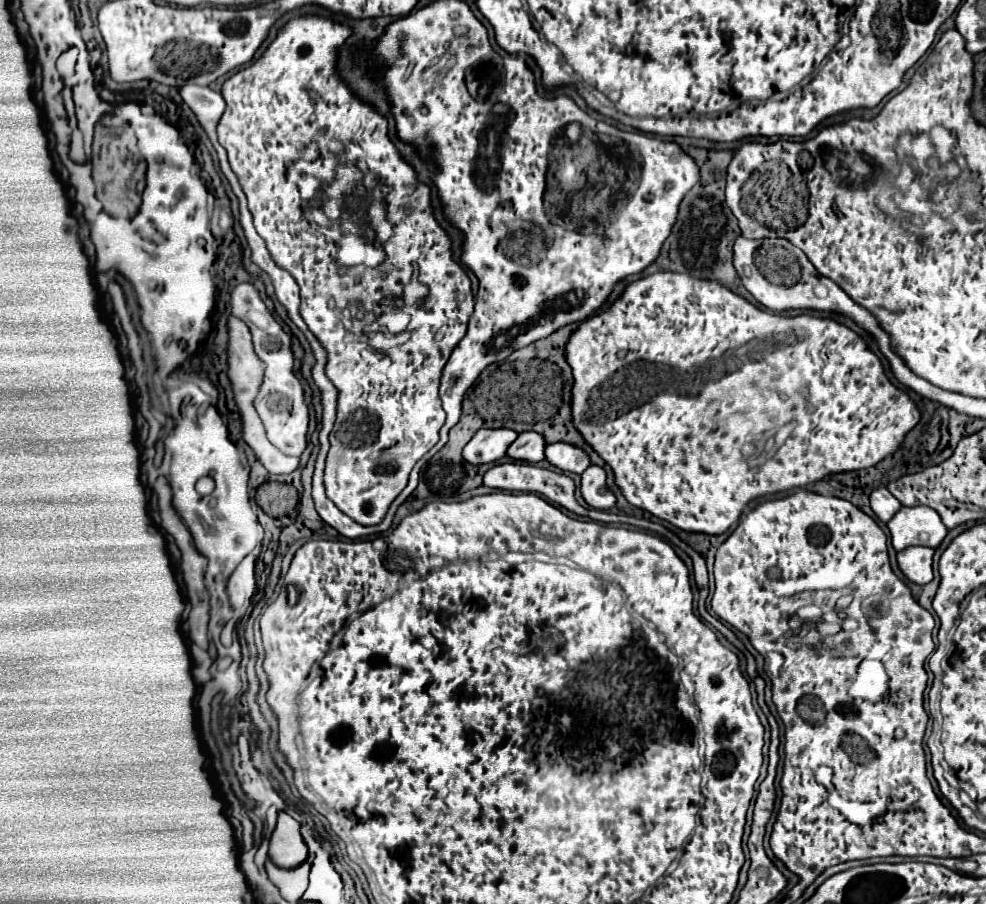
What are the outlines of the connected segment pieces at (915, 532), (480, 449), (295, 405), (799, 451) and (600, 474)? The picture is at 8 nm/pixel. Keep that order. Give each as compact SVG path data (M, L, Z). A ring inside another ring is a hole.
M903 506L889 520L887 528L891 532L891 542L897 552L909 546L936 549L947 534L947 528L941 522L939 514L927 506L913 506L913 508Z
M479 428L463 450L463 458L471 464L497 462L507 454L507 448L517 438L515 430L507 428Z
M237 284L231 294L231 314L237 318L243 318L245 324L251 328L253 344L257 350L257 356L267 364L265 368L265 382L261 384L261 394L257 396L257 412L265 424L269 442L279 448L283 454L289 456L301 456L307 446L307 426L309 426L309 408L305 404L305 390L301 380L293 372L293 350L291 350L291 336L283 332L283 328L277 324L269 308L259 296L259 290L253 284ZM249 312L255 312L259 320L251 320Z
M657 272L653 276L645 276L643 280L633 282L625 290L625 294L607 312L601 312L599 316L593 316L593 318L585 320L577 328L577 332L573 332L573 338L571 338L569 346L567 346L567 354L569 354L569 364L573 366L573 376L575 376L575 384L573 384L573 420L575 420L575 428L597 450L597 454L613 468L617 486L621 488L621 492L623 492L623 496L627 498L629 504L633 504L637 508L643 508L643 510L655 514L657 518L671 522L675 528L687 530L687 532L721 534L733 522L739 520L739 514L743 512L745 504L759 498L759 496L766 496L773 494L773 492L783 492L783 490L789 490L789 488L805 488L807 484L811 484L815 480L821 480L827 474L847 472L847 470L861 470L861 468L875 466L881 458L895 452L901 446L903 436L909 430L913 430L917 426L917 422L919 422L919 410L917 410L915 402L903 390L895 388L889 382L889 378L883 372L879 356L873 354L867 348L867 344L861 340L861 336L857 336L847 326L837 324L835 320L815 318L815 316L807 316L807 314L797 316L797 318L783 318L783 316L777 316L777 314L769 314L765 310L755 308L745 298L733 294L731 290L721 286L719 282L701 282L697 278L689 278L687 274ZM689 358L693 358L693 362L701 362L701 366L693 364L695 366L693 368ZM753 386L767 386L767 390L775 390L775 392L781 394L779 396L781 398L781 422L777 422L777 416L767 416L767 412L761 416L759 424L757 424L757 418L751 418L751 406L757 406L757 404L753 404L753 402L757 402L757 400L753 401L753 390L751 390ZM713 402L719 402L719 404L721 402L733 402L733 406L740 406L740 421L743 426L740 429L738 428L738 431L735 431L732 436L728 435L728 445L712 444L712 435L709 438L703 438L703 434L707 432L707 420L717 416L717 412L719 412L719 410L713 408ZM752 435L753 456L745 457L741 451L743 446L749 443L749 438L751 438L749 436ZM757 443L772 443L772 449L769 448L768 450L766 444L760 449Z
M589 466L581 474L581 496L591 508L597 510L609 510L617 502L615 494L607 486L607 474L601 466Z

